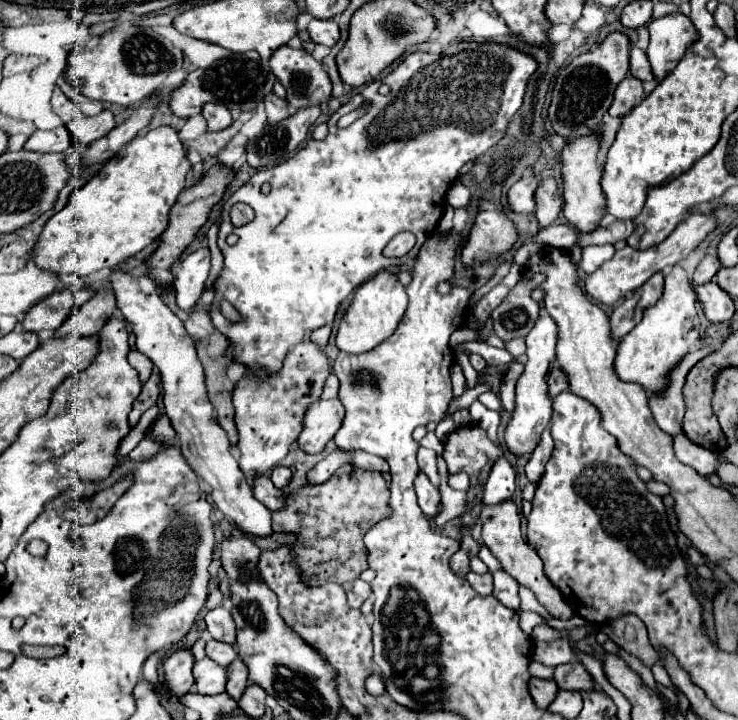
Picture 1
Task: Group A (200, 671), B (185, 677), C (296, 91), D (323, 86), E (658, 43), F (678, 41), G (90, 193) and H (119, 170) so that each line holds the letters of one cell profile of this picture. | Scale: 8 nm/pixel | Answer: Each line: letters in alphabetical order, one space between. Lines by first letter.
A
B
C D
E F
G H

